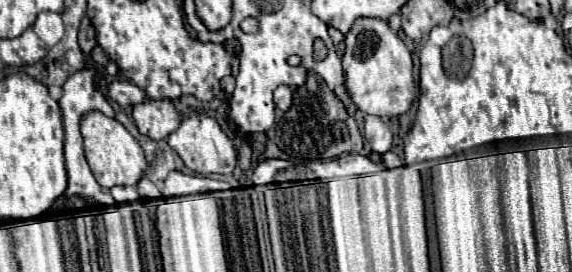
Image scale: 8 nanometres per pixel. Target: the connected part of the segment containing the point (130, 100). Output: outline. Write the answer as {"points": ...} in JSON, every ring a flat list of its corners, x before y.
{"points":[[115,80,111,86,109,86,109,94,111,98,121,104,121,106,135,106,139,102,147,102,147,92,131,82,123,82,123,80]]}

